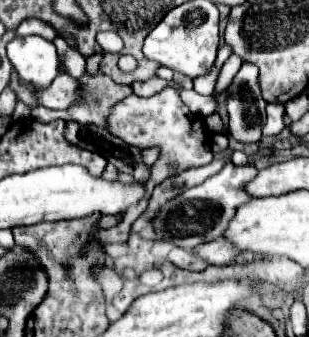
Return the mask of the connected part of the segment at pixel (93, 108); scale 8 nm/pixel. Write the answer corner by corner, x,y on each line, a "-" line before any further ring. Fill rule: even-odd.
85,72
77,78
81,98
71,104
67,110
49,110
49,108
33,108
31,116
41,122
51,120
75,120
79,124
95,124
99,128
107,128
107,118
111,108
119,104
123,98
131,96
131,86
119,86
103,72
89,74

